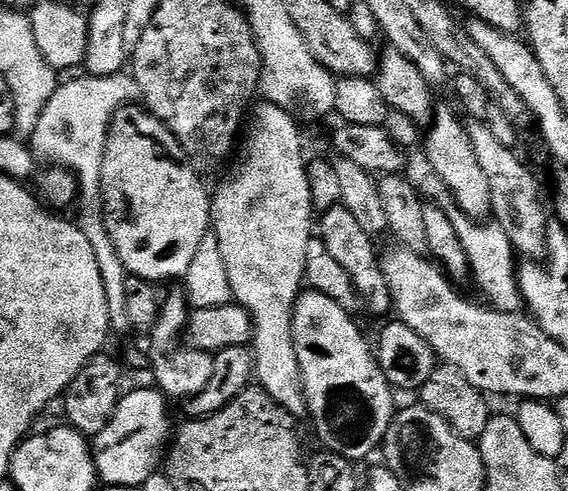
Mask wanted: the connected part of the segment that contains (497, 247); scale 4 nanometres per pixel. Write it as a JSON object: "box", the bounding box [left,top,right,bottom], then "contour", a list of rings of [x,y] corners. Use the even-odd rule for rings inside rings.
{"box":[428,179,522,312],"contour":[[[429,179],[428,192],[433,201],[443,208],[450,222],[458,230],[458,238],[468,245],[468,263],[471,275],[476,276],[476,284],[489,296],[491,307],[497,312],[520,312],[522,297],[520,294],[520,277],[518,275],[518,256],[514,251],[506,230],[502,230],[495,222],[477,222],[467,216],[462,209],[454,203],[452,193],[448,187],[438,179]]]}

